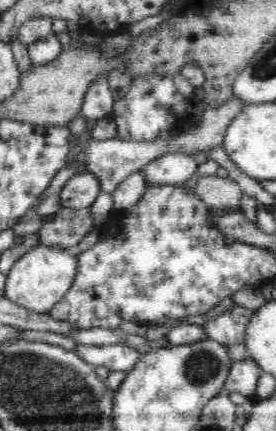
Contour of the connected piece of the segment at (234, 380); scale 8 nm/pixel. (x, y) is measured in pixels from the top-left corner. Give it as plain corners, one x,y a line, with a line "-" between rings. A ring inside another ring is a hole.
253,359
234,362
224,384
223,393
229,395
235,392
244,395
246,398
254,399
260,377
260,368

